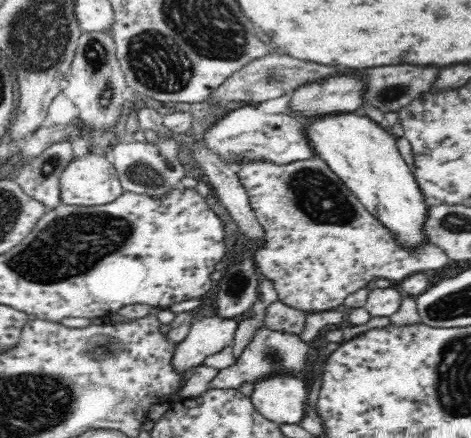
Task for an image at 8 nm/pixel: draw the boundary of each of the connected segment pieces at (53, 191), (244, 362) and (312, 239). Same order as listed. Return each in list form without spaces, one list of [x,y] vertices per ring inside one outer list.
[[[69,140],[56,142],[20,168],[15,180],[24,194],[41,202],[46,210],[60,206],[60,174],[74,158]]]
[[[267,327],[258,328],[235,363],[218,371],[216,378],[210,382],[210,388],[239,389],[246,382],[256,382],[260,378],[268,378],[268,376],[284,374],[284,372],[302,379],[304,370],[306,370],[306,362],[308,362],[306,355],[311,351],[308,344],[308,342],[302,341],[299,335],[290,332],[269,330]]]
[[[320,157],[277,165],[250,159],[236,166],[237,175],[248,193],[253,213],[266,233],[266,246],[257,249],[255,263],[261,279],[274,282],[278,301],[306,313],[340,309],[346,298],[380,278],[393,284],[424,270],[446,268],[451,259],[432,242],[420,248],[402,248],[389,230],[366,210],[356,195]]]

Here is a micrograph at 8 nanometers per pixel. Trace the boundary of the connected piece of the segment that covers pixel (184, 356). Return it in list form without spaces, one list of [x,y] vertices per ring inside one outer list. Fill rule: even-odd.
[[[215,314],[194,320],[186,339],[176,344],[172,367],[186,378],[206,357],[232,346],[238,323],[237,319],[224,320]]]

